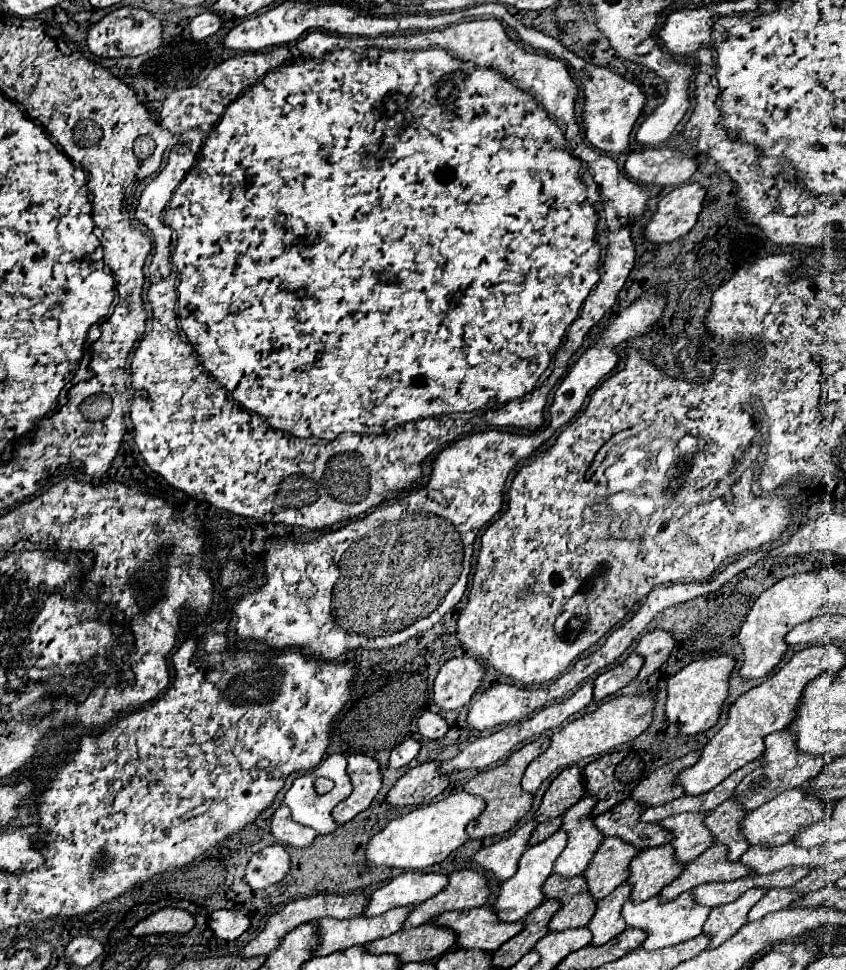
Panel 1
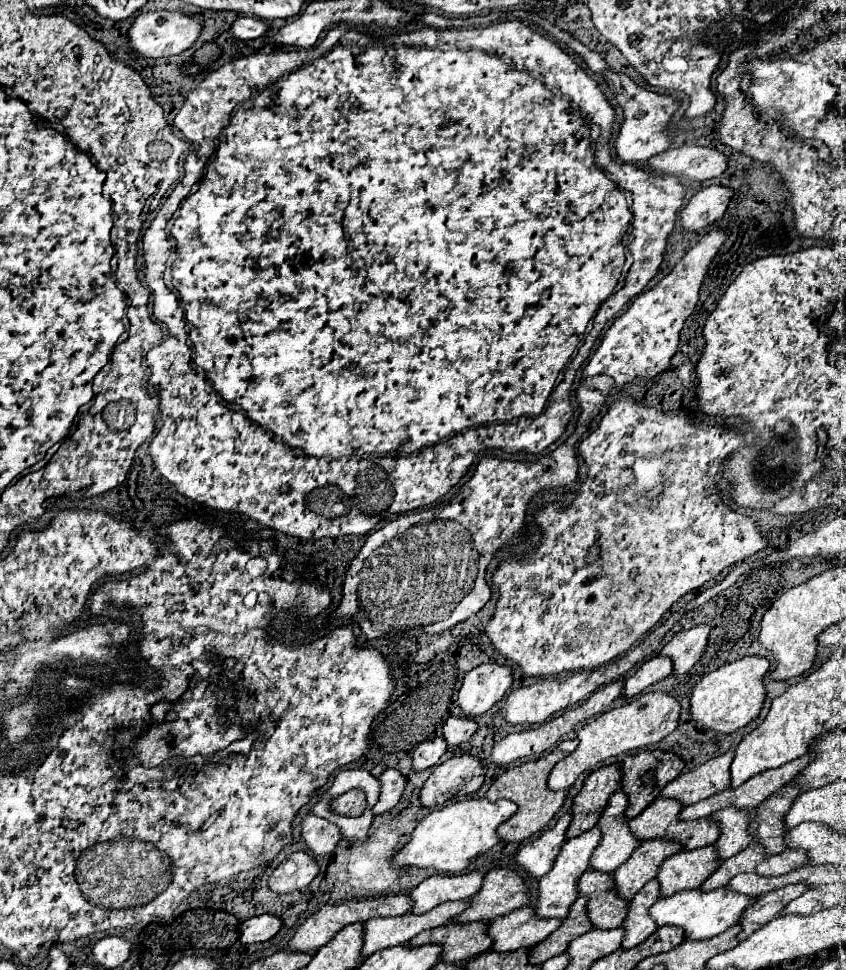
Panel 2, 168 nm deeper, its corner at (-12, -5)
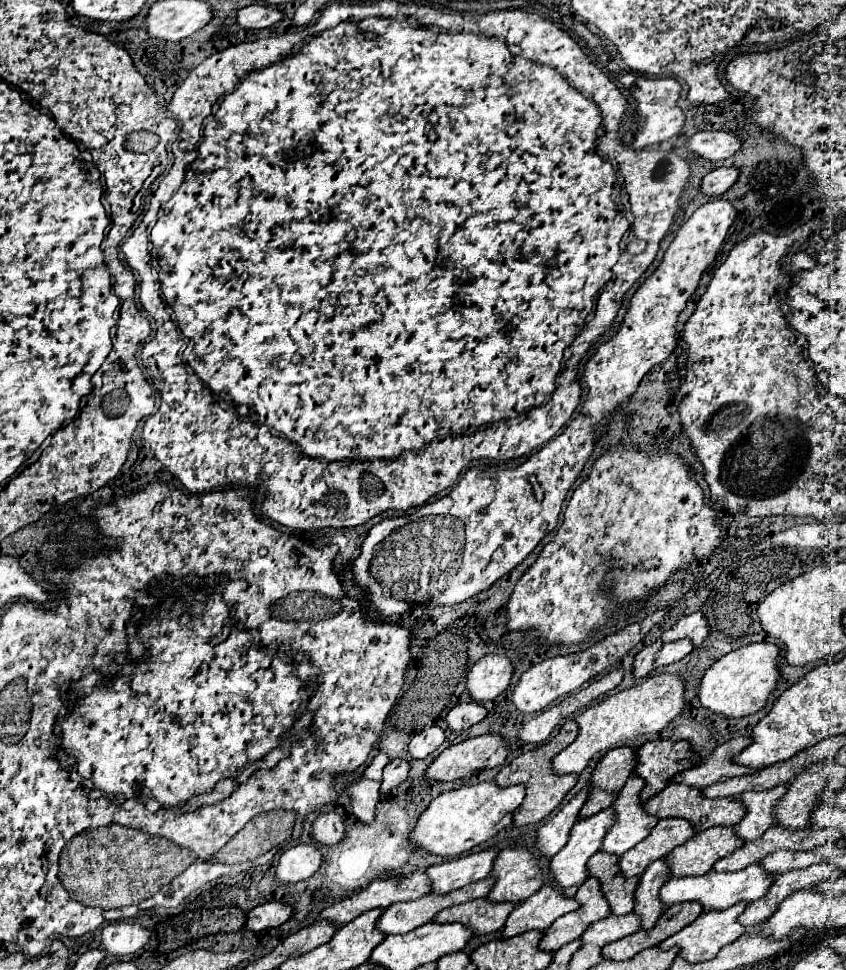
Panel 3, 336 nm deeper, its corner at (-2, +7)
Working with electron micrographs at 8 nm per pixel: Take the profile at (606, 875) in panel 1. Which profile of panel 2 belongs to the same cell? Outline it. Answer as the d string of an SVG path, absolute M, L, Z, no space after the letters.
M644 840L642 846L630 856L628 862L624 862L616 872L614 872L614 882L626 900L632 900L632 896L652 878L656 878L660 864L682 852L684 846L674 840Z

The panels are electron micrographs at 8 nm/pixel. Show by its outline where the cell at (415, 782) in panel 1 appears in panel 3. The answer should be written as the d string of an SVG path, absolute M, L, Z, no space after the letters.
M476 736L440 752L426 770L428 782L452 782L470 778L480 770L502 764L508 748L500 736Z

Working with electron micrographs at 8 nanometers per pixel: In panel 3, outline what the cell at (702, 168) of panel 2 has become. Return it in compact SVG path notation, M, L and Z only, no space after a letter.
M696 132L684 146L688 152L694 152L710 162L718 162L730 158L740 148L740 140L730 132Z

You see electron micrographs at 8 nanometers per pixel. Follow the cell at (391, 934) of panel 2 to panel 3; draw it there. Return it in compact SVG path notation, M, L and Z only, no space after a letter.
M484 878L470 886L452 890L448 894L428 894L428 896L422 896L412 902L392 904L390 908L386 908L382 912L376 928L384 934L406 934L406 932L418 928L420 924L430 922L436 916L436 912L440 912L444 908L486 896L490 892L492 884L494 884L492 878Z

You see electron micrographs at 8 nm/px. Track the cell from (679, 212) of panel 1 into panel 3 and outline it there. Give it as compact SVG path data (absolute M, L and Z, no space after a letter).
M716 168L712 172L708 172L704 178L702 178L702 184L700 184L700 192L706 194L706 196L720 196L724 194L738 178L738 170L736 168Z

